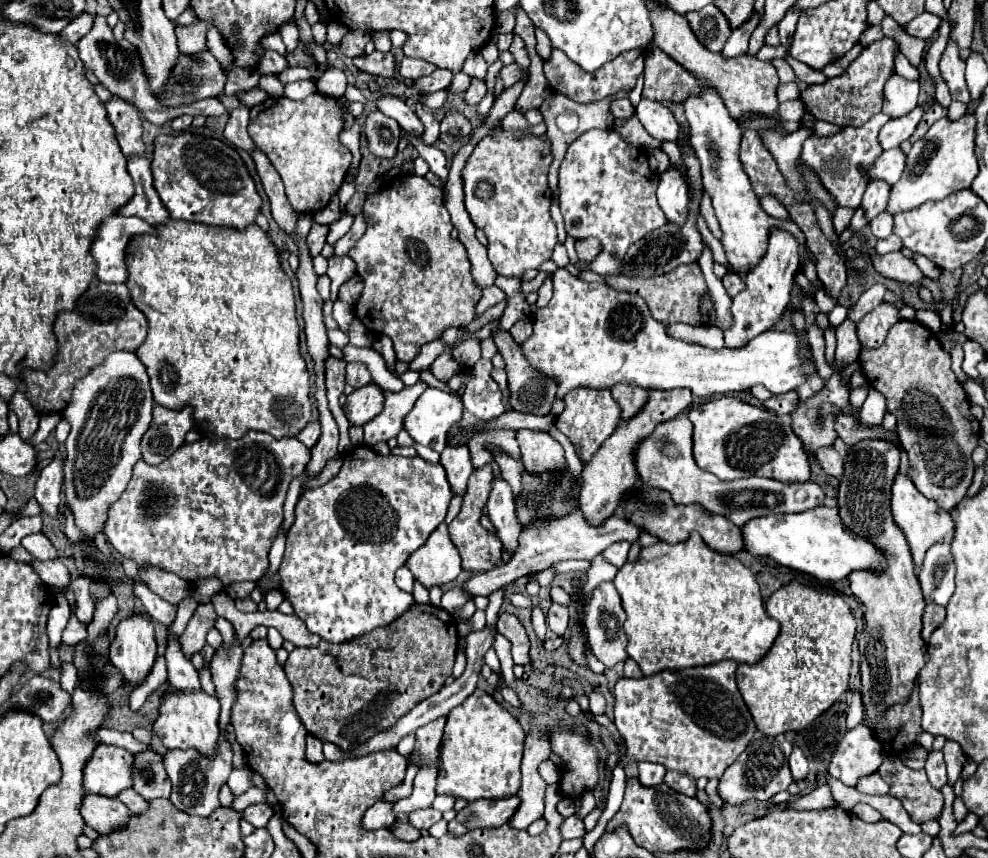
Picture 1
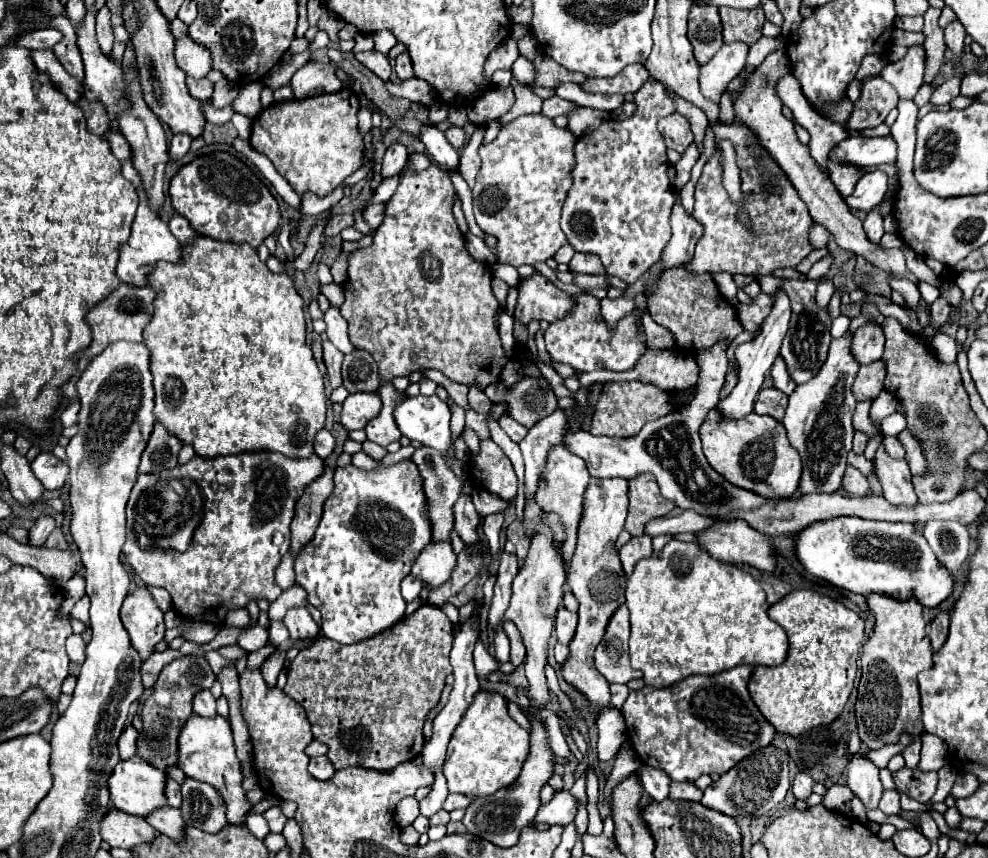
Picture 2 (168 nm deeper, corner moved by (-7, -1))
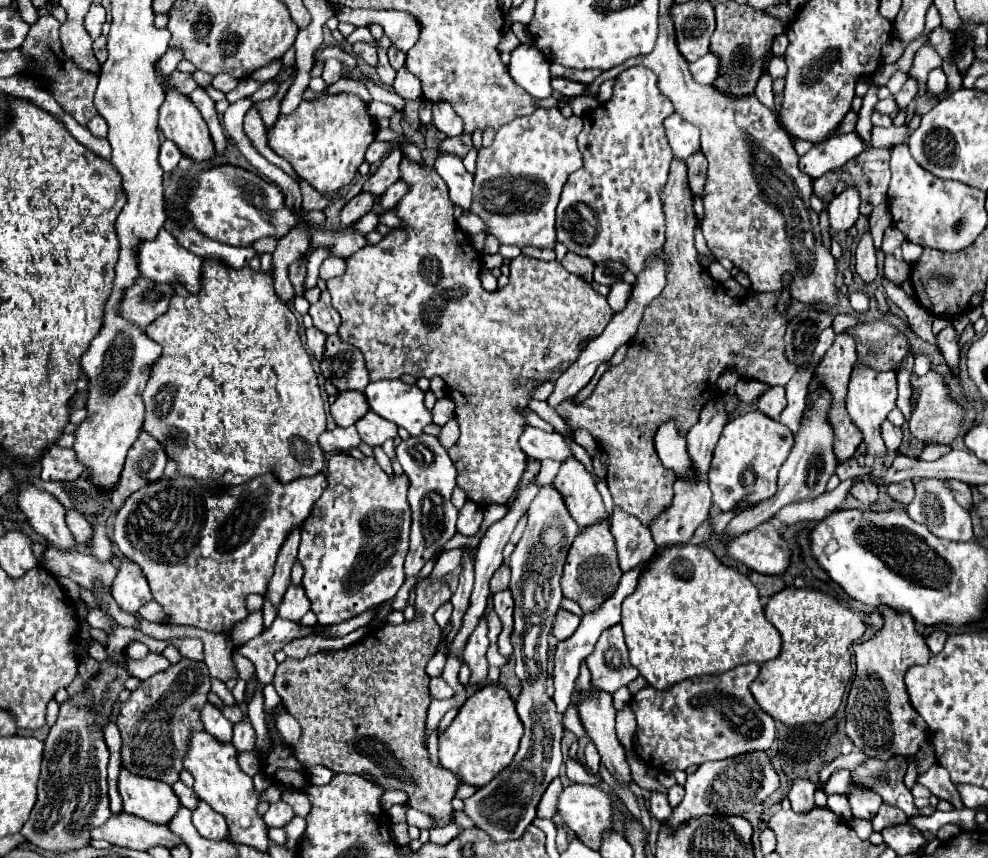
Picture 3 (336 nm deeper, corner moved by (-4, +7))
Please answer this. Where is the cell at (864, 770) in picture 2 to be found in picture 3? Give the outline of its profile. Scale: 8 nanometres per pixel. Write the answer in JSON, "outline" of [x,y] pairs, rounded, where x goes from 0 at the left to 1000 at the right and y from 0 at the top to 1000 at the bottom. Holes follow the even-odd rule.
{"outline":[[[862,914],[862,921],[860,921],[858,930],[860,930],[860,939],[862,939],[862,946],[864,946],[866,953],[883,953],[883,951],[887,951],[889,942],[893,937],[891,925],[887,925],[881,918],[874,918],[870,914]]]}

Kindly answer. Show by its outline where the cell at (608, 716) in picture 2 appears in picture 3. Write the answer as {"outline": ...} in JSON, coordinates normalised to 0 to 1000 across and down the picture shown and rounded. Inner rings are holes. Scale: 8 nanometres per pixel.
{"outline":[[[595,867],[591,881],[593,881],[593,890],[595,890],[595,895],[599,897],[599,902],[603,902],[605,895],[607,895],[607,879],[605,879],[603,869],[601,869],[601,867]]]}

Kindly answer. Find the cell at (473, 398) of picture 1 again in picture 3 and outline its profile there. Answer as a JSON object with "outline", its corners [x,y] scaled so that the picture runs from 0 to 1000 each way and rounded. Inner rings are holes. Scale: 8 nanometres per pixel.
{"outline":[[[532,497],[524,510],[524,520],[530,522],[534,534],[549,536],[549,534],[561,534],[561,536],[573,536],[577,524],[571,517],[571,510],[563,503],[555,506],[547,499]]]}

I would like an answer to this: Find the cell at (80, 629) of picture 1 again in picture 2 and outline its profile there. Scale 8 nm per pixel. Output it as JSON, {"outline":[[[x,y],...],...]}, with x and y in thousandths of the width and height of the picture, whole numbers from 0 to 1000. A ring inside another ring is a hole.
{"outline":[[[72,739],[68,744],[68,762],[70,762],[70,769],[74,774],[80,774],[80,776],[84,774],[84,769],[86,769],[86,748],[80,739]]]}

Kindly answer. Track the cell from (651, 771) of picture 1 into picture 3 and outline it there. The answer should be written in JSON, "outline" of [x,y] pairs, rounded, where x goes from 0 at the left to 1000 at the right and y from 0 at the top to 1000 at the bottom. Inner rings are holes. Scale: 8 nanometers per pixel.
{"outline":[[[658,921],[658,946],[666,953],[666,956],[674,956],[680,949],[680,939],[676,937],[674,925],[666,923],[666,921]]]}

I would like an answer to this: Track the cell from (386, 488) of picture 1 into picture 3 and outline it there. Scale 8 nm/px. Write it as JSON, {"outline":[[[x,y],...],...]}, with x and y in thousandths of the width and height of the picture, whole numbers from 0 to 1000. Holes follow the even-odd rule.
{"outline":[[[340,527],[334,536],[332,536],[332,569],[328,571],[328,576],[320,583],[318,592],[316,592],[316,599],[308,606],[306,611],[306,632],[304,632],[304,646],[302,646],[302,655],[306,657],[308,662],[308,676],[306,676],[306,683],[310,688],[310,695],[314,697],[316,702],[316,713],[322,718],[322,727],[326,730],[334,730],[334,727],[344,727],[344,725],[350,725],[366,713],[372,713],[372,711],[379,711],[383,709],[387,702],[391,699],[397,699],[401,695],[401,690],[405,688],[405,683],[409,681],[409,653],[411,653],[411,646],[413,646],[413,639],[415,639],[415,613],[417,613],[417,594],[415,594],[415,587],[411,583],[413,578],[413,569],[415,569],[415,559],[411,552],[405,552],[405,555],[393,555],[385,541],[381,538],[381,534],[356,534],[356,531],[350,531],[346,527]]]}

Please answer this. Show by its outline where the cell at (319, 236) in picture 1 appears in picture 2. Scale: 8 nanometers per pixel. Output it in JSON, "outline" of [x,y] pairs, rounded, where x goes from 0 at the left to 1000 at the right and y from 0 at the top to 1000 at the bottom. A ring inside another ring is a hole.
{"outline":[[[345,249],[345,252],[337,252],[331,263],[329,263],[329,275],[341,275],[347,266],[353,266],[359,261],[359,252],[355,249]]]}

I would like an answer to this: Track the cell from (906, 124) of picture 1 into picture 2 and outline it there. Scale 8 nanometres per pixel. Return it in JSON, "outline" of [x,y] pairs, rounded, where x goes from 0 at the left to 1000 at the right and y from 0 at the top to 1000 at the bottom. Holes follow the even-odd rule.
{"outline":[[[859,159],[839,177],[839,184],[843,189],[855,189],[861,193],[884,193],[884,191],[906,191],[906,177],[908,168],[902,159],[892,161]]]}

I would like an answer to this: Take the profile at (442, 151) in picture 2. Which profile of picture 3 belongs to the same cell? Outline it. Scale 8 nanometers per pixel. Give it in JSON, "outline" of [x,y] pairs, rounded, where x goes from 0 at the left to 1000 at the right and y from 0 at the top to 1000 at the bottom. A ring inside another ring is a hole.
{"outline":[[[443,177],[439,196],[449,207],[449,212],[453,214],[457,235],[468,240],[472,247],[476,242],[476,235],[478,235],[478,210],[480,210],[480,205],[470,196],[468,184],[462,179]]]}

